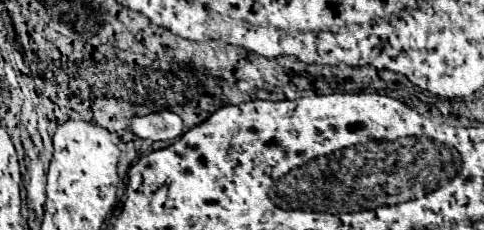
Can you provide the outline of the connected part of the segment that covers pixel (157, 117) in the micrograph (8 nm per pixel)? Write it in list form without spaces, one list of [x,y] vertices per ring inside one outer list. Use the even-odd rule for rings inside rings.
[[[159,111],[147,117],[135,117],[133,129],[143,139],[167,141],[167,139],[177,139],[181,135],[183,121],[173,111]]]

